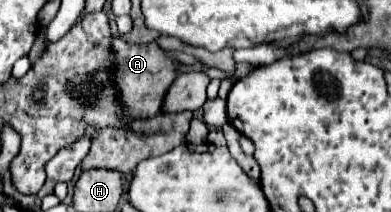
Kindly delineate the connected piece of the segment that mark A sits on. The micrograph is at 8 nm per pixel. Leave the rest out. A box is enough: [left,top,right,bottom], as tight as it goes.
[113,38,179,118]

